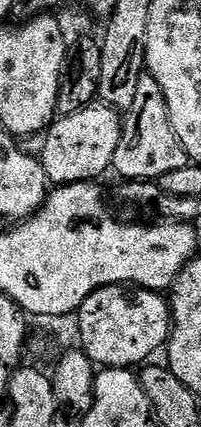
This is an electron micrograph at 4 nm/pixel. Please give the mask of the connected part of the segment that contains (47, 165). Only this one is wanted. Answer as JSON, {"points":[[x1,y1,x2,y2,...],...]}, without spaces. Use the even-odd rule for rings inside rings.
{"points":[[94,104,85,106,71,116,60,116,44,131,45,143,41,146,39,161,45,175,54,187,70,186,76,182,91,182,100,179,100,174,109,174,113,165,115,148,119,148,123,118,111,106]]}

